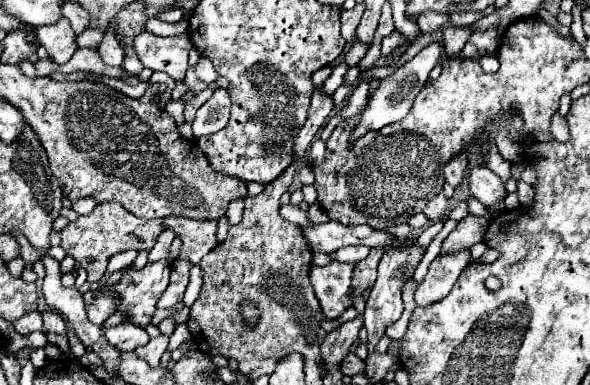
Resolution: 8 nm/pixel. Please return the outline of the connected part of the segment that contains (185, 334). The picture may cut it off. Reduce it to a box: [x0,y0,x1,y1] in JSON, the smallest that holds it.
[168,323,192,352]

